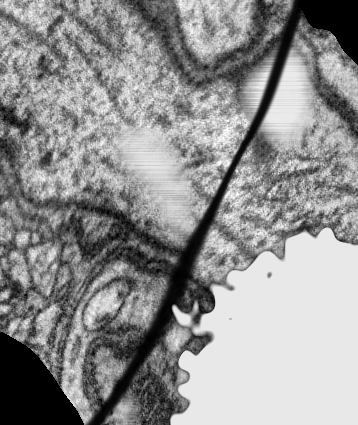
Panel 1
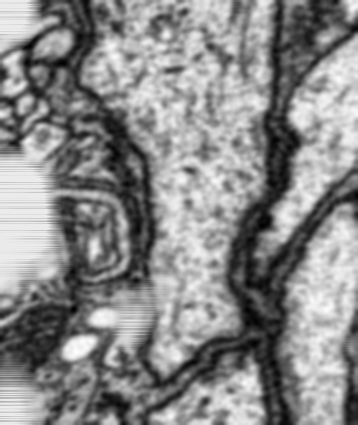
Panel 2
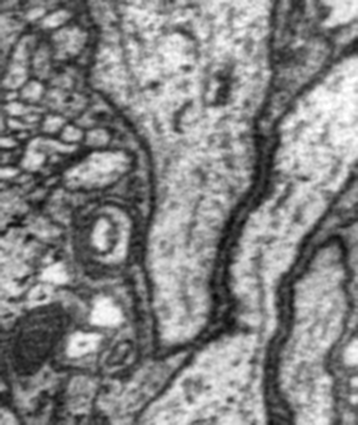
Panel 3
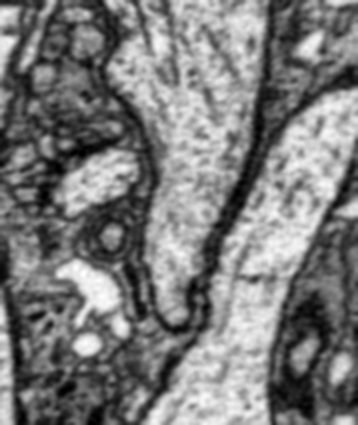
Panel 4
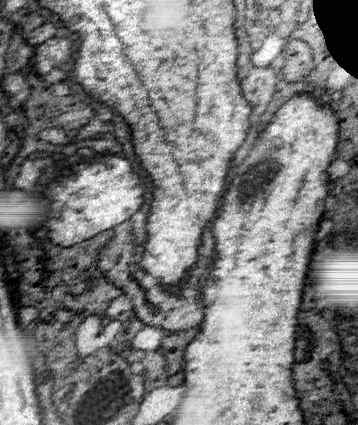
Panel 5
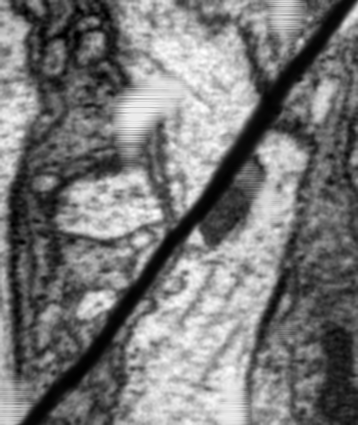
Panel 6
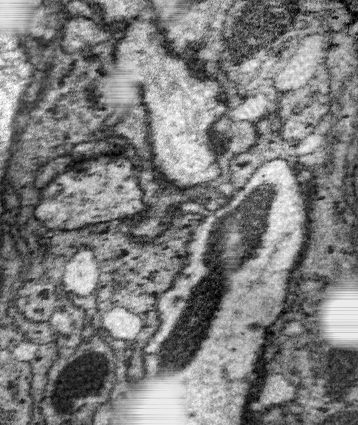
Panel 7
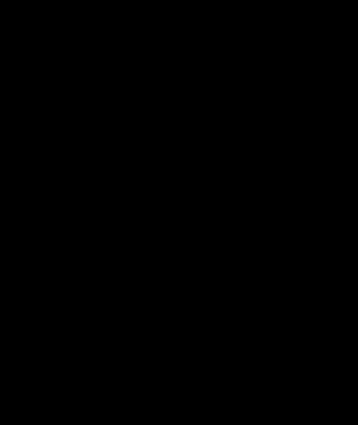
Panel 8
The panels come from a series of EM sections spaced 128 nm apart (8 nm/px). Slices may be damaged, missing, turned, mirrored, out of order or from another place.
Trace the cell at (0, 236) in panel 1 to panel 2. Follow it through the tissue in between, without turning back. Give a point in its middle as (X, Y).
(40, 73)

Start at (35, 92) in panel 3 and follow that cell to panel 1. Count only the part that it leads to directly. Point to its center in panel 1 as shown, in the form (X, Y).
(21, 276)

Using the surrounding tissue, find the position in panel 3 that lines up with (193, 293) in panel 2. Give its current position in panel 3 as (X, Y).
(193, 293)

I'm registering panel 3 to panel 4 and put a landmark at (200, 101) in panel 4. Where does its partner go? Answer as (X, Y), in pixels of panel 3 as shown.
(200, 98)

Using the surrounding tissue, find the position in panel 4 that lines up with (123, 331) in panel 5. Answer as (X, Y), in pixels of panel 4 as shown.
(108, 321)

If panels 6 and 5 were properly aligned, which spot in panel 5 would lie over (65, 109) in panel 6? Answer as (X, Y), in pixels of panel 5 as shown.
(35, 116)

